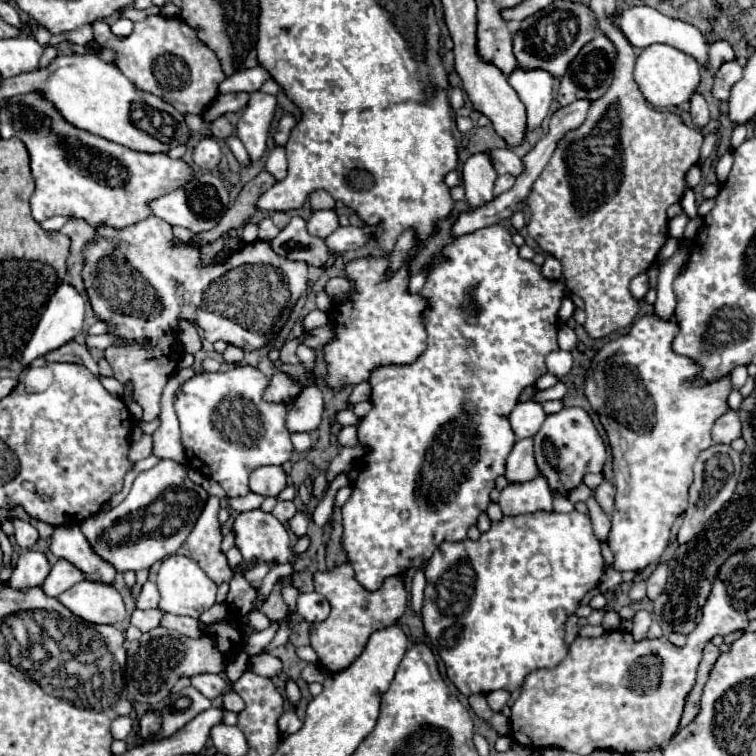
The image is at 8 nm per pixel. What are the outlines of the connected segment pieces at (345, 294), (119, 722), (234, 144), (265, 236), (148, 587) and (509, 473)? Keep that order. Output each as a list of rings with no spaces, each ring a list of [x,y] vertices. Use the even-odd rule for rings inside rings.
[[[341,276],[341,278],[331,278],[331,280],[327,282],[325,290],[327,290],[327,294],[329,294],[329,298],[331,298],[333,302],[341,302],[341,300],[347,300],[347,298],[351,296],[353,284],[351,284],[349,280],[345,280],[343,276]]]
[[[119,716],[111,724],[113,738],[117,738],[117,740],[125,740],[131,730],[133,730],[133,718],[129,718],[129,716]]]
[[[231,136],[226,139],[226,144],[235,155],[239,164],[242,167],[248,166],[248,154],[241,140],[237,136]]]
[[[265,218],[265,220],[259,222],[259,238],[261,238],[261,240],[271,240],[271,238],[275,238],[277,234],[279,234],[279,228],[277,228],[269,218]]]
[[[147,582],[137,598],[137,608],[139,610],[151,610],[151,608],[157,608],[159,606],[159,590],[153,582]]]
[[[533,438],[517,440],[507,458],[507,468],[505,468],[507,480],[509,482],[527,482],[527,480],[533,480],[537,474],[539,474],[539,468],[533,456]]]

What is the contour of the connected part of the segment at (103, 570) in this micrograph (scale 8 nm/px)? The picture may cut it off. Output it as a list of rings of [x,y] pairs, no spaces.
[[[57,526],[51,536],[51,552],[79,568],[85,580],[115,584],[115,568],[91,550],[79,526]]]

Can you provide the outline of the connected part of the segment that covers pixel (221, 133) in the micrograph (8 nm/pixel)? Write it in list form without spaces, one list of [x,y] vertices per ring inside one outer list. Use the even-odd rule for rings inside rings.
[[[221,116],[215,122],[211,122],[211,132],[213,132],[215,138],[227,138],[227,136],[231,136],[235,132],[235,128],[225,116]]]

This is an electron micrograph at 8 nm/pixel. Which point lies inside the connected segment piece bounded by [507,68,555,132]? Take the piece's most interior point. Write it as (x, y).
(534, 88)

